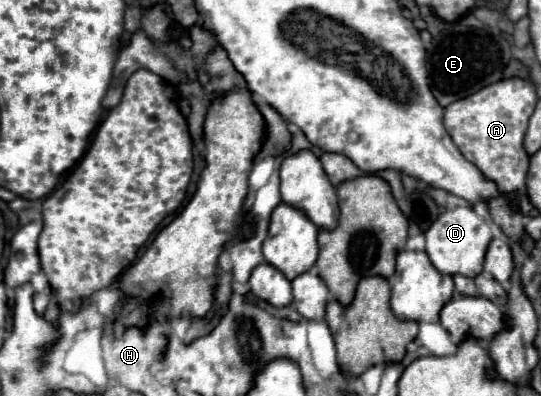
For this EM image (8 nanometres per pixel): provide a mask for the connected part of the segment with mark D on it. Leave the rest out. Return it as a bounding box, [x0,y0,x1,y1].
[426,204,502,279]

